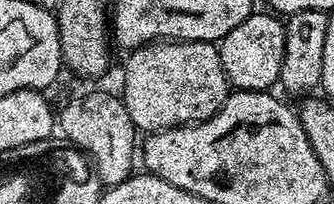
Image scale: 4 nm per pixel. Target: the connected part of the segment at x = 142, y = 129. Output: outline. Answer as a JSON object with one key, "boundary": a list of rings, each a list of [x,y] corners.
{"boundary":[[[158,40],[145,44],[143,48],[133,49],[127,56],[130,57],[122,72],[120,99],[139,133],[162,132],[166,128],[178,128],[182,124],[197,124],[200,120],[207,120],[226,105],[226,97],[232,91],[232,85],[224,74],[224,66],[220,66],[218,45],[209,40]]]}

